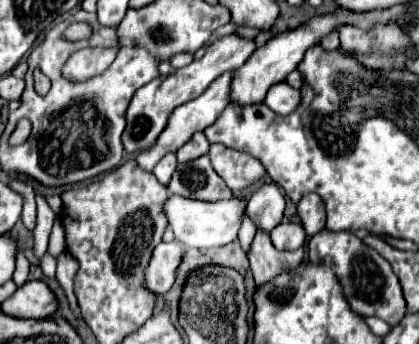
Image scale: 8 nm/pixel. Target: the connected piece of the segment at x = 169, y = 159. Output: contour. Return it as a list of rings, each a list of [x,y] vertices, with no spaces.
[[[167,153],[167,155],[157,163],[157,167],[153,169],[153,173],[155,173],[155,177],[157,177],[159,183],[167,185],[167,183],[169,183],[169,177],[173,175],[173,169],[175,169],[175,167],[177,167],[175,153]]]

